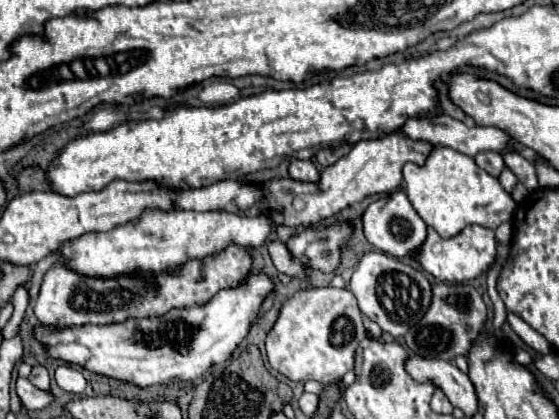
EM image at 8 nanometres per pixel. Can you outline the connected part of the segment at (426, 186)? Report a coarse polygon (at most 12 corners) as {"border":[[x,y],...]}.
{"border":[[474,158],[406,164],[414,210],[442,238],[498,228],[516,202]]}

